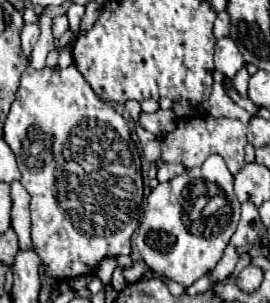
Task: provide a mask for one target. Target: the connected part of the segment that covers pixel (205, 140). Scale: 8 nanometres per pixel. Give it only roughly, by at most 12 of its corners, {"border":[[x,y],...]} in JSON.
{"border":[[214,116],[180,118],[160,160],[202,166],[210,154],[236,174],[248,128]]}

